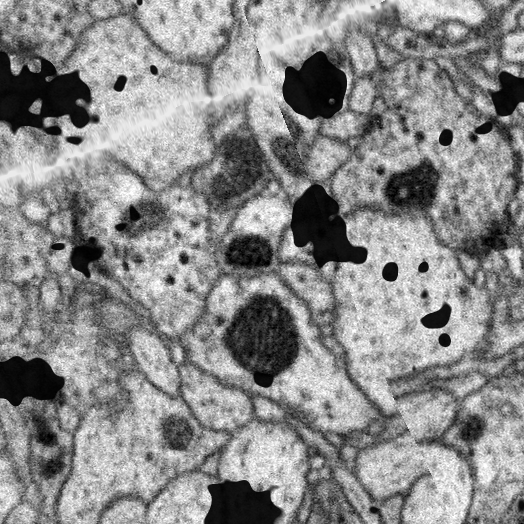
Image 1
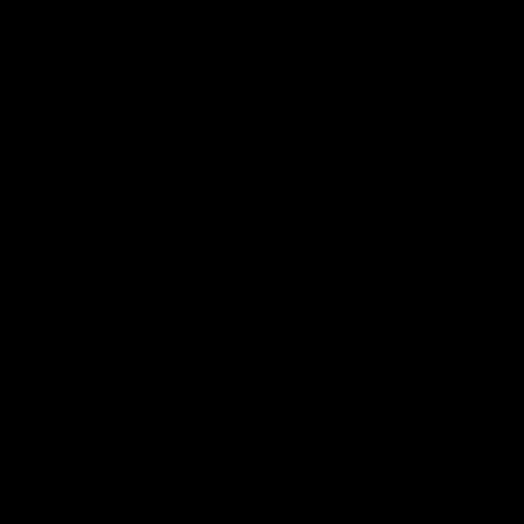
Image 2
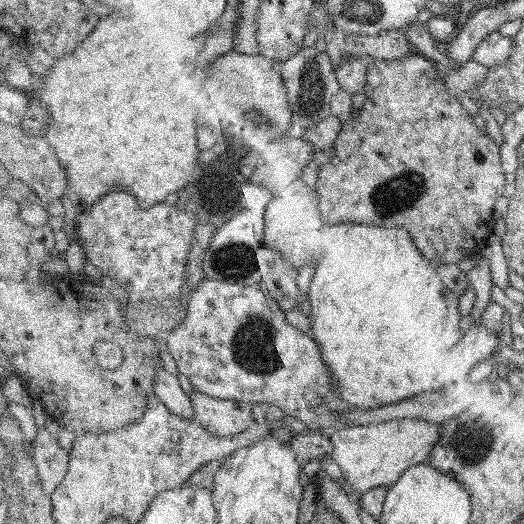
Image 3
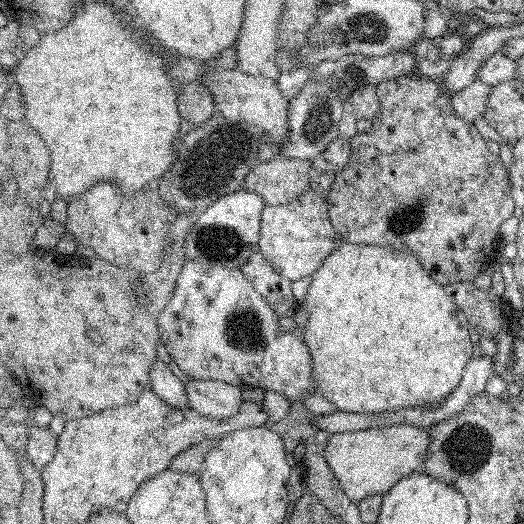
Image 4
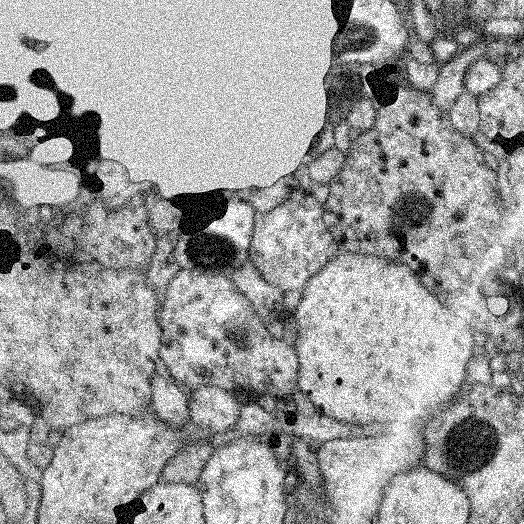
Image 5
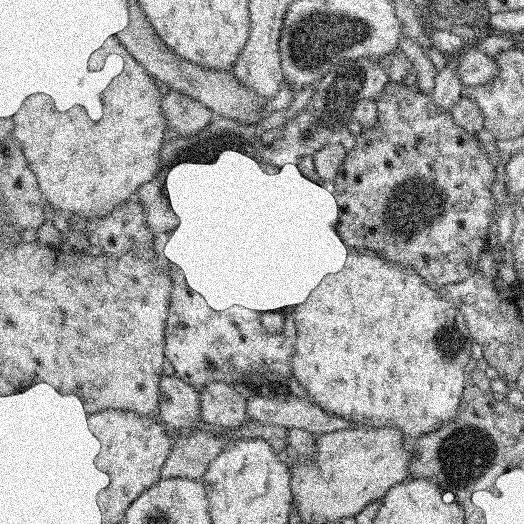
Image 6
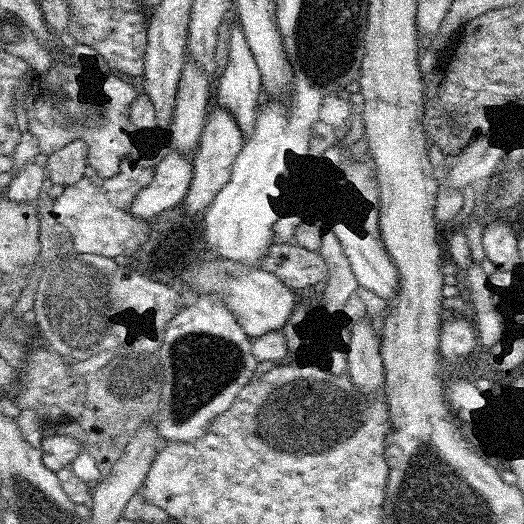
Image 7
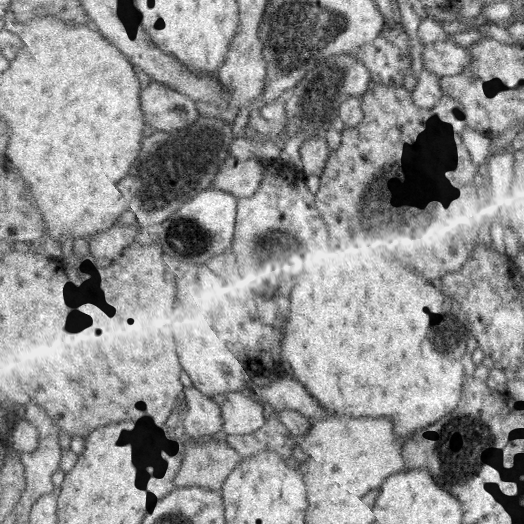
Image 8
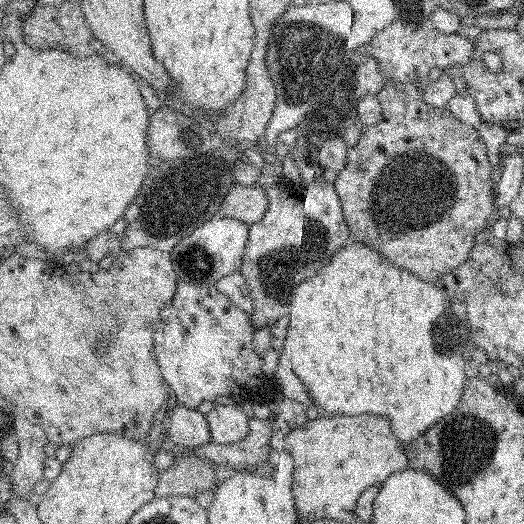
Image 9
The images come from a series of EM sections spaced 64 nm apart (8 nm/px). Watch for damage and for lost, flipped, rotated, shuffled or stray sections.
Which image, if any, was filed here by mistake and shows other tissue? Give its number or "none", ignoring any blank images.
7

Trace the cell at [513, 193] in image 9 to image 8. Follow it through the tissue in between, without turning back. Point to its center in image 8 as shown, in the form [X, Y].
[501, 166]

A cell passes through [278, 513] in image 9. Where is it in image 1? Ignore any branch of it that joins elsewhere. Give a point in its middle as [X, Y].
[264, 470]

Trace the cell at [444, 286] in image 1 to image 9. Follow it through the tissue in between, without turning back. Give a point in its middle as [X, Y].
[367, 339]

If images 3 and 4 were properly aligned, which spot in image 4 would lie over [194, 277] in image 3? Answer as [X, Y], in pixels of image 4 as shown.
[183, 258]

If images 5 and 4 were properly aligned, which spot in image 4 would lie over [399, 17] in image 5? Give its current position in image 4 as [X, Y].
[403, 10]

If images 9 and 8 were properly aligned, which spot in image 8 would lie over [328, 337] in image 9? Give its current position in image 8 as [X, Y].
[325, 341]

